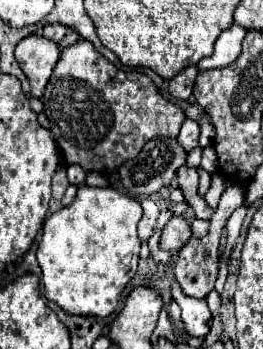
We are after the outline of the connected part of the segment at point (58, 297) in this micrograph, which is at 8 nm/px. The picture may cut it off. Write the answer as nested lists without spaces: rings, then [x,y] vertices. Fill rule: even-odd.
[[[81,185],[71,205],[43,223],[37,261],[43,273],[43,295],[75,315],[107,317],[115,311],[125,285],[137,271],[137,223],[141,205],[111,187]]]

